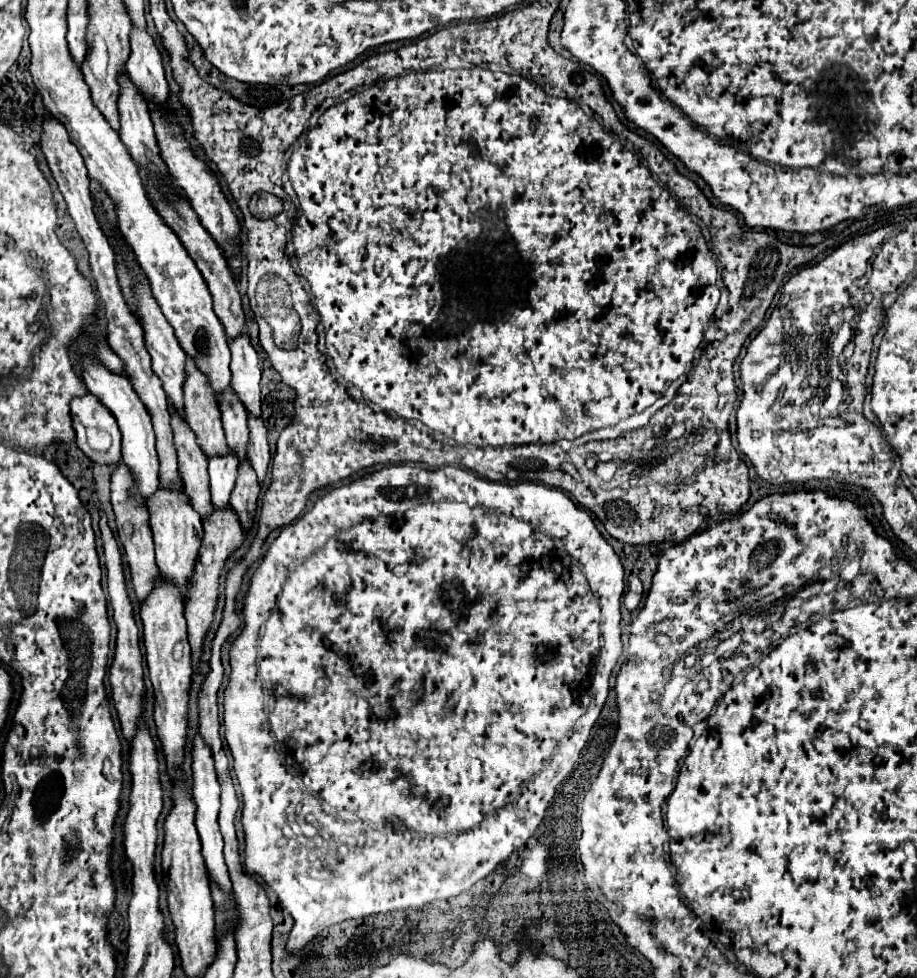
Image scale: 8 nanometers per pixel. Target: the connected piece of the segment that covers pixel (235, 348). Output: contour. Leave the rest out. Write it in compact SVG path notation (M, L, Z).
M240 336L238 340L228 340L232 352L232 388L242 400L246 414L252 418L260 418L260 368L258 354L252 348L248 336Z

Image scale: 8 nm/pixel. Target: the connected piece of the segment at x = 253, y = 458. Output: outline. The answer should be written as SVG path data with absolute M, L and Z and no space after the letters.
M248 420L250 422L250 448L248 448L248 460L258 476L258 484L264 484L266 470L270 464L270 448L268 448L268 438L266 438L266 428L262 420Z

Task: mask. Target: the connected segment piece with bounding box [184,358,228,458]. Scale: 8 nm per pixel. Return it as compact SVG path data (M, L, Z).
M190 358L186 364L186 372L186 422L196 434L196 442L206 454L206 458L224 456L228 444L222 432L218 404L214 404L214 396L210 396L210 388L206 388L206 378L202 378L202 372L192 366Z

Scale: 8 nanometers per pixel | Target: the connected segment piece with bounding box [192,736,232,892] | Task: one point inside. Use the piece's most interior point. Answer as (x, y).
(206, 793)

